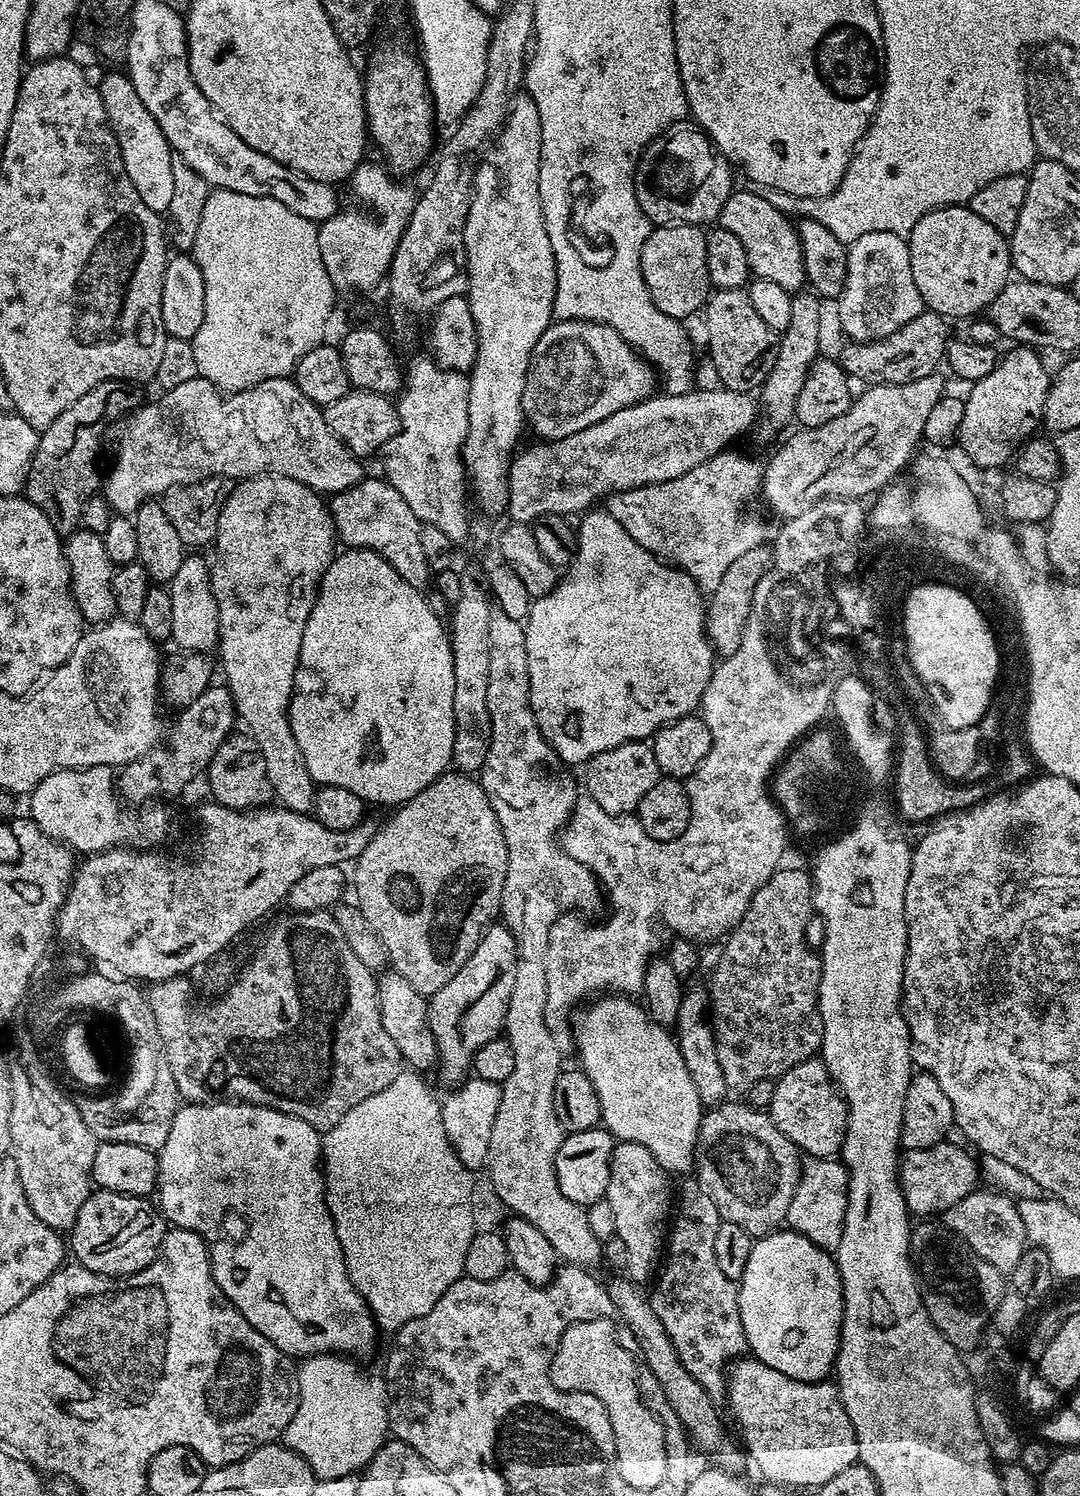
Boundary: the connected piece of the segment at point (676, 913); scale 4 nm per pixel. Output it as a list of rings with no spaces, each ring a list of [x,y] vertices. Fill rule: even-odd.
[[[748,628],[747,636],[742,636],[742,642],[738,642],[738,650],[734,650],[734,654],[723,657],[713,667],[710,682],[700,699],[698,715],[703,720],[706,730],[710,730],[712,745],[704,761],[694,770],[694,774],[687,777],[686,787],[690,798],[690,822],[686,826],[686,830],[682,830],[682,834],[678,838],[673,840],[650,838],[646,834],[646,830],[642,830],[642,826],[637,822],[635,815],[611,816],[606,814],[606,810],[602,810],[602,806],[598,806],[598,802],[594,802],[586,794],[577,799],[576,805],[572,808],[572,814],[568,818],[568,823],[562,829],[562,847],[565,854],[572,860],[586,864],[591,872],[596,873],[599,883],[606,893],[606,904],[608,900],[609,906],[612,907],[612,913],[609,914],[608,921],[605,924],[564,924],[565,922],[557,922],[550,926],[550,938],[546,946],[546,962],[544,963],[544,969],[546,970],[546,1006],[544,1009],[546,1010],[546,1030],[550,1032],[550,1038],[554,1040],[554,1046],[562,1054],[573,1051],[570,1017],[585,1001],[597,994],[623,994],[632,998],[642,993],[642,982],[649,962],[659,953],[656,951],[660,947],[660,951],[665,947],[666,941],[671,936],[693,942],[716,939],[719,941],[721,938],[727,937],[748,908],[748,902],[752,895],[776,873],[777,868],[781,867],[783,860],[780,859],[784,856],[784,847],[787,846],[788,840],[790,841],[790,832],[786,827],[785,816],[772,798],[770,791],[772,774],[779,768],[780,761],[788,755],[792,745],[816,728],[823,721],[820,719],[824,715],[826,717],[829,715],[830,705],[824,701],[824,698],[820,700],[818,694],[824,694],[824,692],[820,692],[820,688],[812,688],[812,692],[796,692],[796,688],[782,688],[782,680],[774,672],[772,672],[772,676],[768,676],[768,674],[764,674],[768,670],[748,670],[748,666],[752,666],[752,668],[760,666],[756,662],[754,664],[748,662],[750,648],[758,648],[758,652],[760,652],[760,628]],[[814,690],[816,690],[816,698],[804,700],[808,694],[814,694]]]

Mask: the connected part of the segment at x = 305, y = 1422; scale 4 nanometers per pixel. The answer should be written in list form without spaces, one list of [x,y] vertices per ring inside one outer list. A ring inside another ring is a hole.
[[[321,1354],[301,1359],[300,1369],[294,1372],[298,1410],[282,1443],[307,1462],[317,1480],[359,1473],[390,1436],[385,1397],[376,1393],[355,1363],[359,1364],[344,1354]]]

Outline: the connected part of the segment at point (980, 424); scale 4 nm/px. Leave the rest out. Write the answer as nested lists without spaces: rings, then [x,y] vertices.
[[[1012,346],[1008,353],[1003,353],[1002,359],[996,363],[994,370],[986,374],[986,378],[975,381],[963,397],[964,413],[962,414],[962,426],[960,427],[960,439],[958,445],[983,470],[1000,468],[1004,463],[1011,461],[1016,455],[1016,449],[1033,435],[1037,427],[1041,427],[1044,419],[1044,407],[1050,383],[1050,368],[1040,361],[1041,353],[1037,349],[1027,346]]]

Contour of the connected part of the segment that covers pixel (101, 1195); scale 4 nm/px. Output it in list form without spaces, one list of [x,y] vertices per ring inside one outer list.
[[[93,1190],[82,1202],[82,1210],[78,1210],[78,1218],[70,1229],[70,1252],[76,1255],[75,1263],[94,1270],[94,1274],[129,1276],[154,1262],[165,1231],[166,1221],[151,1199]]]

